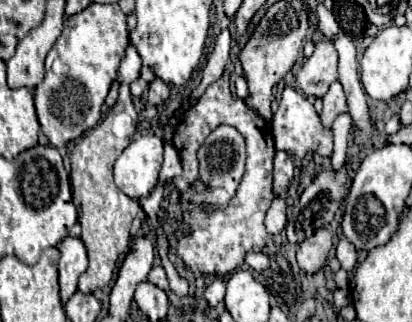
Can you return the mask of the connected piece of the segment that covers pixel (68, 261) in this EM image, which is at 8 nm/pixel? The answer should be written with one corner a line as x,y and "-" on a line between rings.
66,237
58,245
62,257
58,263
58,273
60,273
60,299
62,303
68,303
68,299
76,293
78,289
78,279
86,267
88,267
88,257
82,241
78,237

